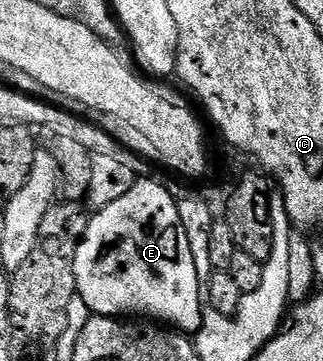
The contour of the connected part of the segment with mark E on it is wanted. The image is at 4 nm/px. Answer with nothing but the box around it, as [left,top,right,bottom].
[74,176,204,332]

